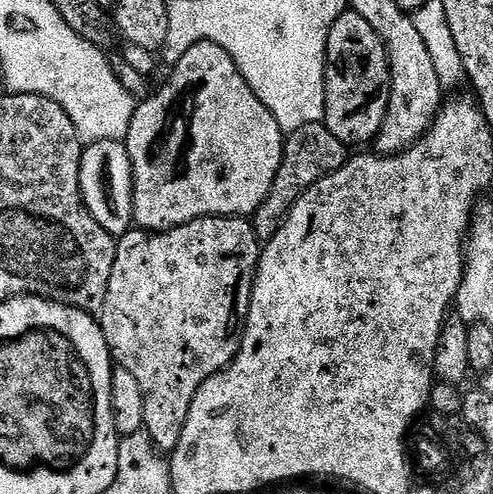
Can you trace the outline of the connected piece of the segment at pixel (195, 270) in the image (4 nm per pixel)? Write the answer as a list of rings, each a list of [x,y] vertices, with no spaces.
[[[204,216],[178,228],[168,228],[166,232],[130,230],[117,240],[117,253],[115,262],[111,266],[111,276],[105,301],[99,313],[99,323],[114,365],[129,371],[135,382],[139,382],[139,390],[143,390],[143,418],[145,419],[143,431],[153,440],[157,452],[172,453],[173,447],[179,442],[179,434],[183,434],[183,422],[187,422],[187,410],[191,410],[191,402],[199,386],[203,386],[203,382],[207,382],[207,378],[211,378],[216,372],[224,372],[229,363],[237,357],[237,350],[241,347],[243,313],[249,308],[253,278],[257,274],[257,263],[261,257],[262,247],[262,241],[258,240],[252,223],[248,219],[231,216]]]

